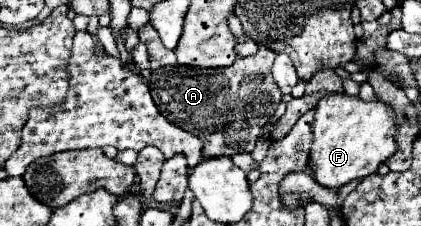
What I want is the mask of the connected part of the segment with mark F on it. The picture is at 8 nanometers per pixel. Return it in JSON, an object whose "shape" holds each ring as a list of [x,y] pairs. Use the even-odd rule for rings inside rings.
{"shape":[[[327,94],[315,108],[313,122],[313,146],[311,146],[311,170],[319,184],[339,188],[355,178],[375,174],[379,164],[385,162],[397,150],[397,118],[389,104],[383,100],[365,102],[359,96]]]}

